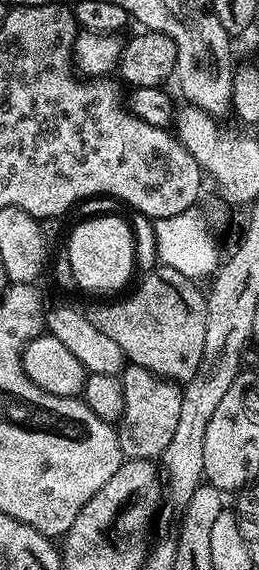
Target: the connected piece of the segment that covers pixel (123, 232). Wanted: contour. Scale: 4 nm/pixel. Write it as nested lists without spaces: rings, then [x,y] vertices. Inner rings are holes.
[[[90,217],[82,221],[65,238],[66,255],[64,261],[72,265],[72,274],[79,290],[87,289],[90,293],[110,293],[113,289],[122,289],[136,273],[134,263],[134,232],[130,229],[129,220],[122,217]]]

